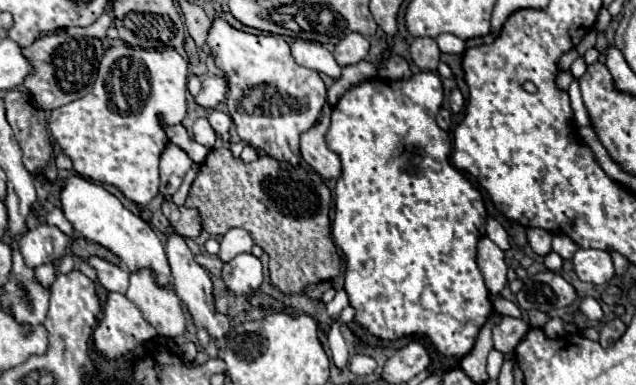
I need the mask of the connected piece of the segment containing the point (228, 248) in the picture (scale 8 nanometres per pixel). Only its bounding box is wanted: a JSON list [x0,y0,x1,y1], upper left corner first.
[219,229,253,261]

